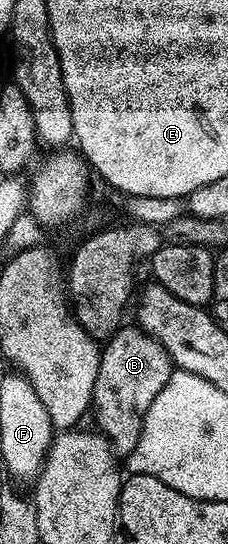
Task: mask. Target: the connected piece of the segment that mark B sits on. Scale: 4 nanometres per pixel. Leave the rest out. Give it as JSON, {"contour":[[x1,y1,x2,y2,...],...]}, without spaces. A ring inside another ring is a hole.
{"contour":[[123,326,102,345,99,353,97,386,93,390,94,427,106,436,116,457,126,458,141,438,141,426,153,398,161,394,165,382,169,382,173,365,165,346,138,326]]}

